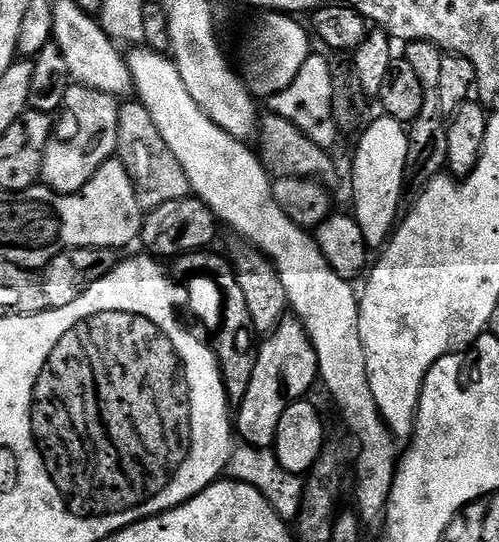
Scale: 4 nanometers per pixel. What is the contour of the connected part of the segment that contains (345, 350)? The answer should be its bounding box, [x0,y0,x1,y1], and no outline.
[127,46,399,525]

